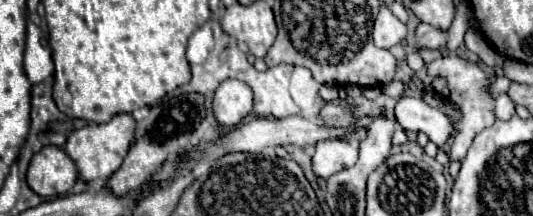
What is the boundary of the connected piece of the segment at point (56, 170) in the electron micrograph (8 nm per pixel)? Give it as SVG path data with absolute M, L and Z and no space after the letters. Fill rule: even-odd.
M58 147L40 149L26 171L28 187L40 197L60 197L68 193L76 181L76 165Z

